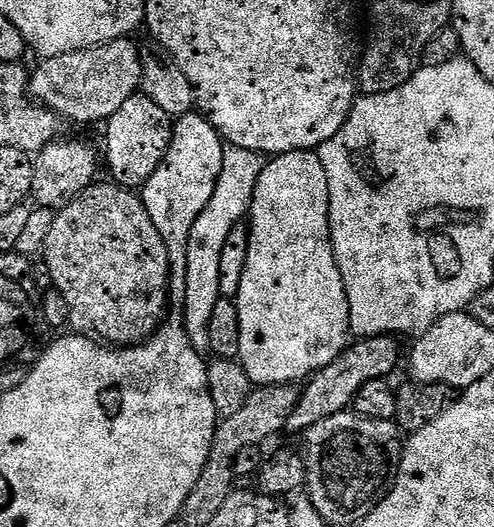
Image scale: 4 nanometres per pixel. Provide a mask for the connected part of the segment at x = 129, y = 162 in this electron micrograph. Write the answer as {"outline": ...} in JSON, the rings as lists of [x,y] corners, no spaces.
{"outline":[[[138,94],[127,98],[119,110],[115,110],[113,117],[104,125],[105,128],[105,152],[103,148],[103,160],[109,163],[109,172],[114,181],[123,188],[140,190],[146,182],[159,170],[159,162],[169,149],[169,143],[173,137],[174,117],[168,116],[160,106],[155,106],[151,98],[144,94]]]}

